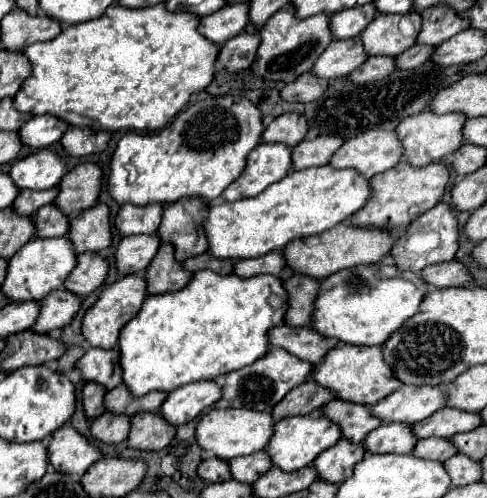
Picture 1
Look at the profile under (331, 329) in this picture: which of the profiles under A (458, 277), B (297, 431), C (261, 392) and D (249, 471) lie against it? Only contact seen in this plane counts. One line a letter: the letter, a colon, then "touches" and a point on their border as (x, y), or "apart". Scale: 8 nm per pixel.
A: touches (424, 279)
B: apart
C: apart
D: apart

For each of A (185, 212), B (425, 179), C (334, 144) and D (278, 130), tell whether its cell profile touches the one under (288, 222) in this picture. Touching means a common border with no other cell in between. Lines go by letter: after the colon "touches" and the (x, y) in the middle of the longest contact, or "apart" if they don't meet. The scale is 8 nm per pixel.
A: touches (204, 229)
B: touches (367, 200)
C: touches (311, 166)
D: apart

